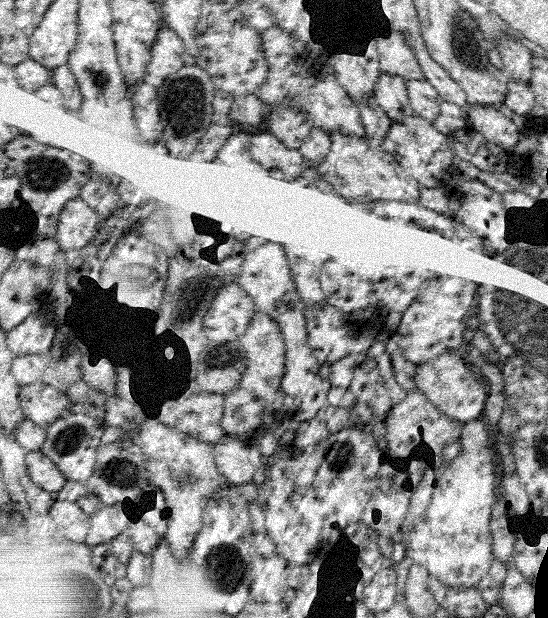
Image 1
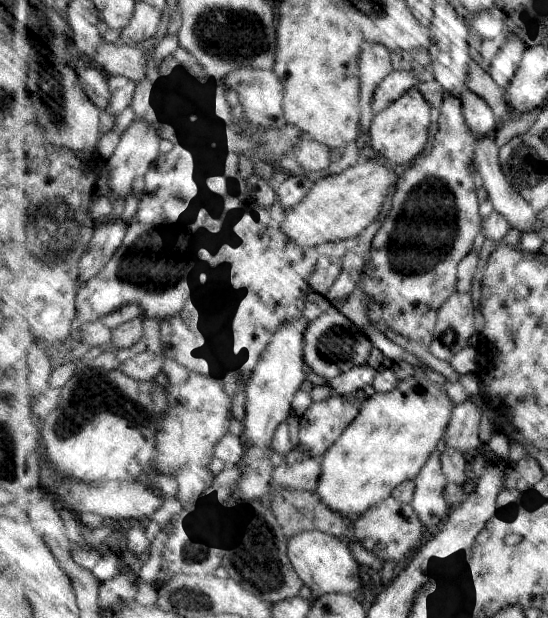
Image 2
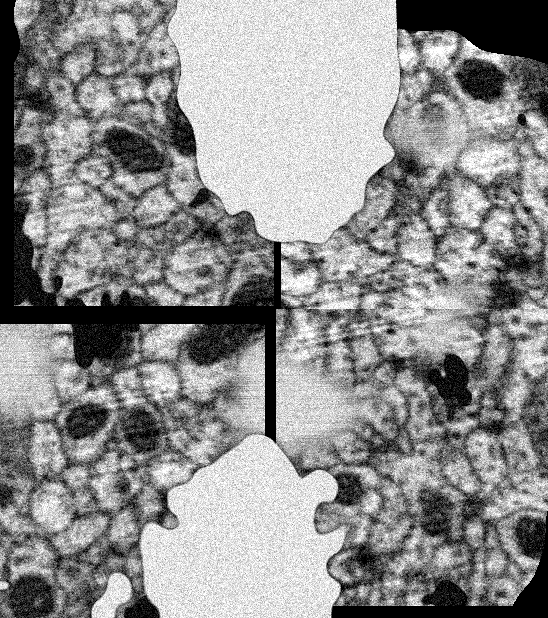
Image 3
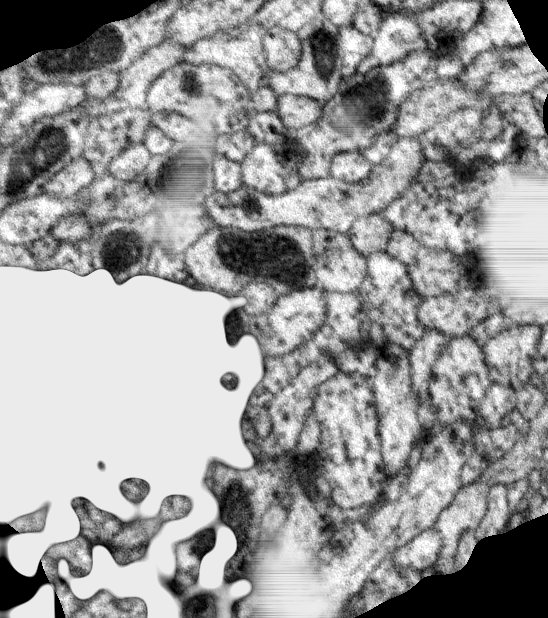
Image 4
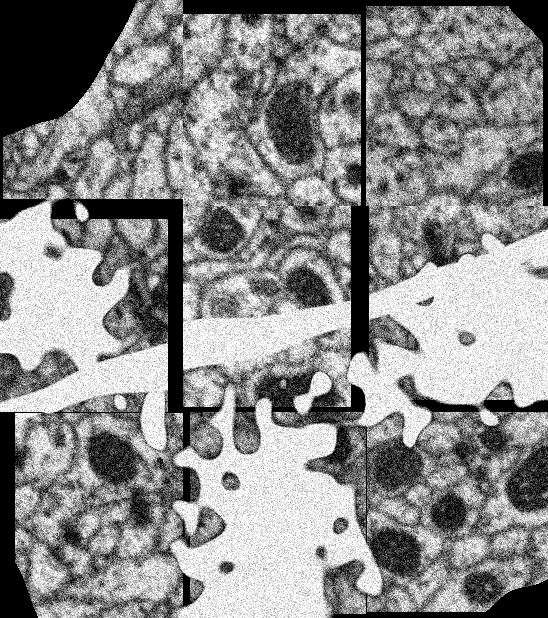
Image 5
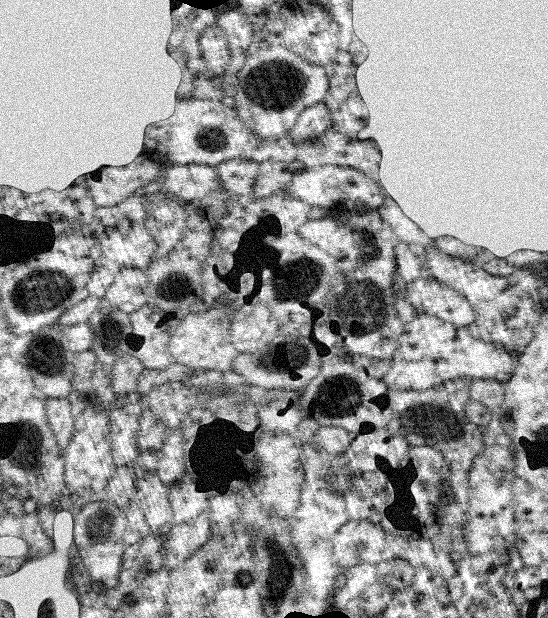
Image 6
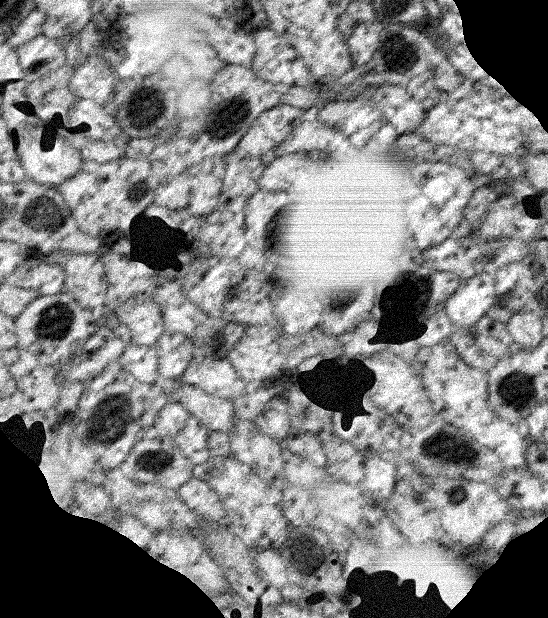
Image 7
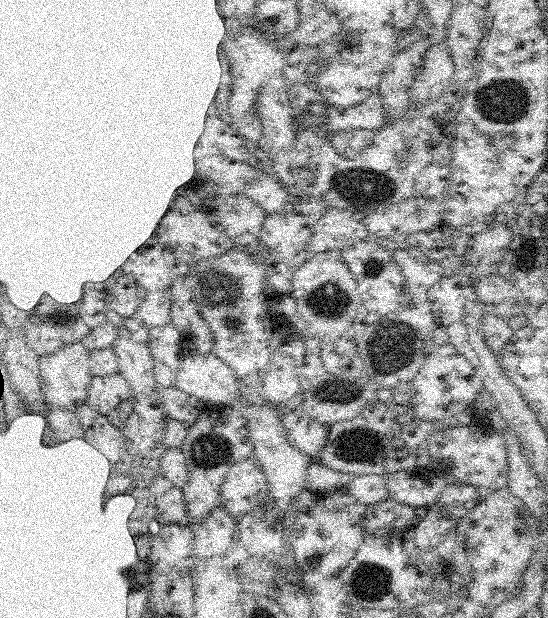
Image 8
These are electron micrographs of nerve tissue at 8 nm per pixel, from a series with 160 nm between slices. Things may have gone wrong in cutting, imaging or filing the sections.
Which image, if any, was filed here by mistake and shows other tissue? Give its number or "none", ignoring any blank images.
2

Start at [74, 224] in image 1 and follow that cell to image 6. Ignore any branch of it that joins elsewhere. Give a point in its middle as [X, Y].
[112, 181]

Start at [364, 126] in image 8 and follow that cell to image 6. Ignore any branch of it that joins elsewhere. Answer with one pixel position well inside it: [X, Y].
[274, 88]

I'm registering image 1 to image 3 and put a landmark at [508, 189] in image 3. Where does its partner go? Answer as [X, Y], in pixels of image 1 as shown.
[427, 62]

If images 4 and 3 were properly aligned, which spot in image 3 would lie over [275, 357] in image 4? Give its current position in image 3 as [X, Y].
[326, 355]

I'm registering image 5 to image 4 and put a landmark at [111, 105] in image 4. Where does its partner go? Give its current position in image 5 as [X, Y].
[473, 525]

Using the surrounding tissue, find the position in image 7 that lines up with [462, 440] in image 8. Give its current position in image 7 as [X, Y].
[477, 224]

